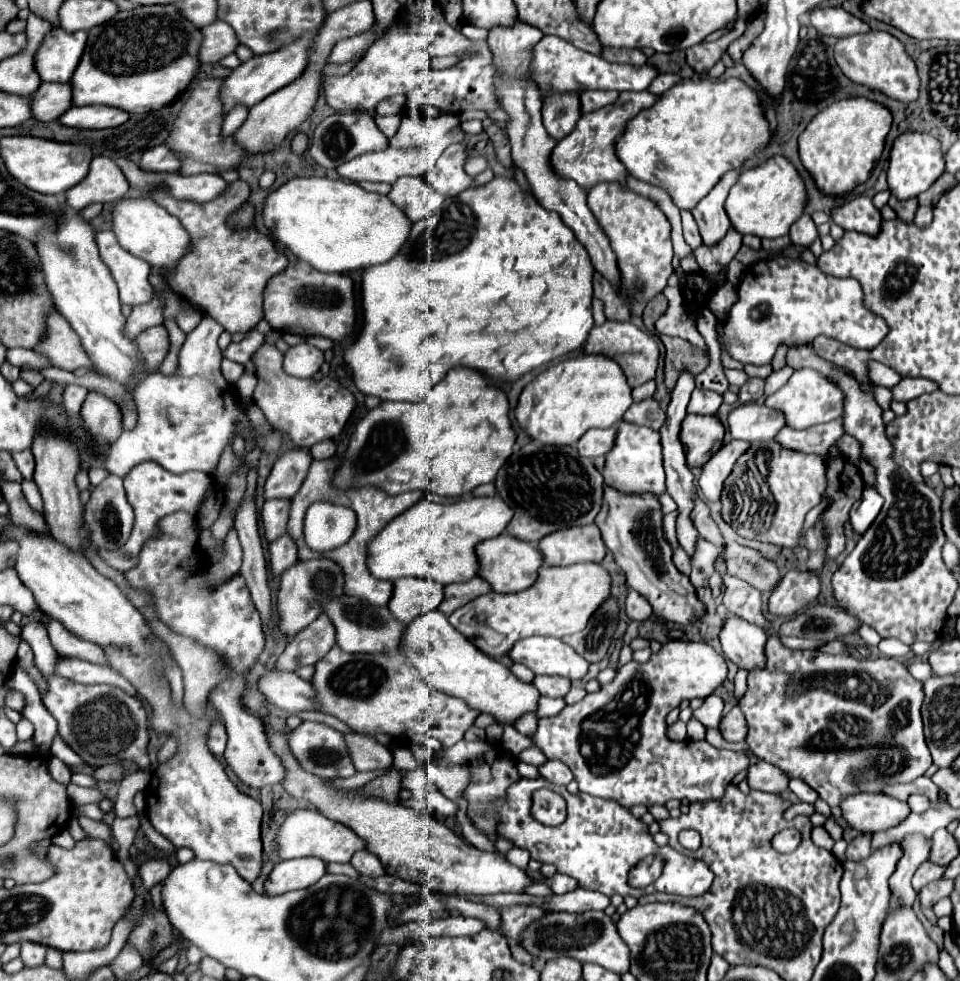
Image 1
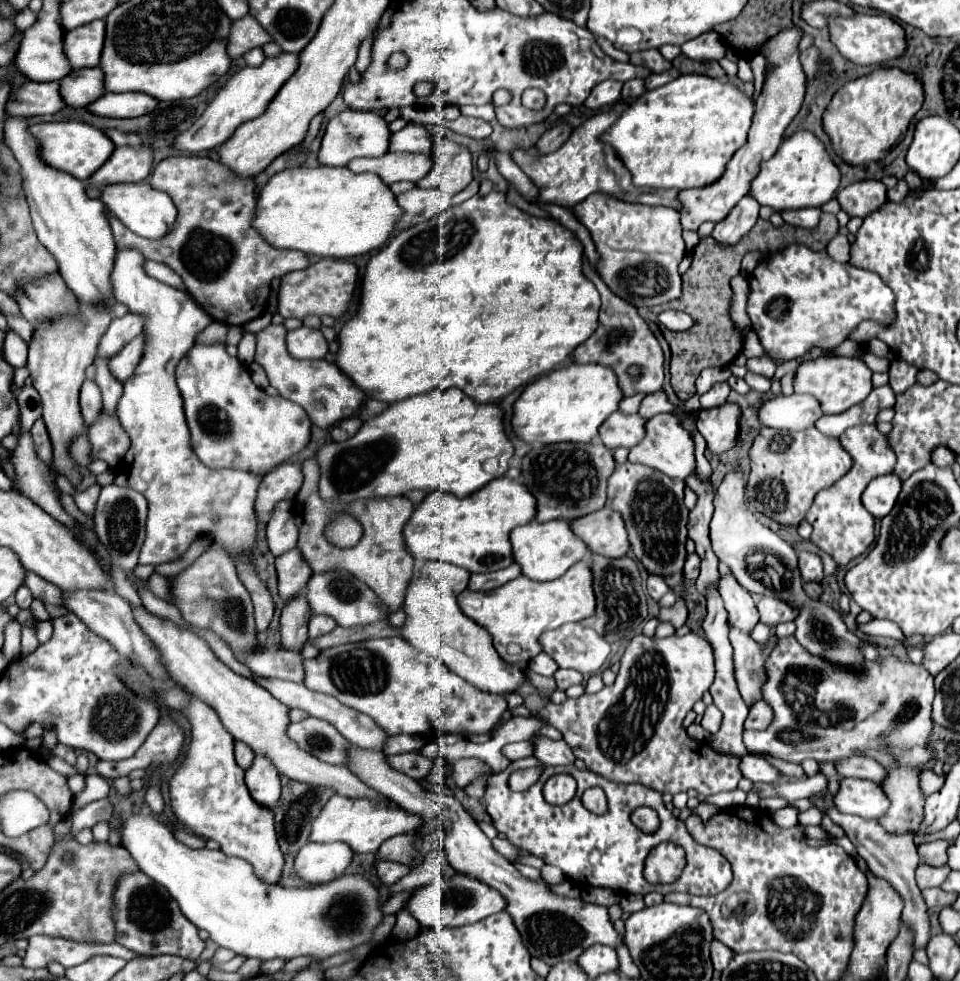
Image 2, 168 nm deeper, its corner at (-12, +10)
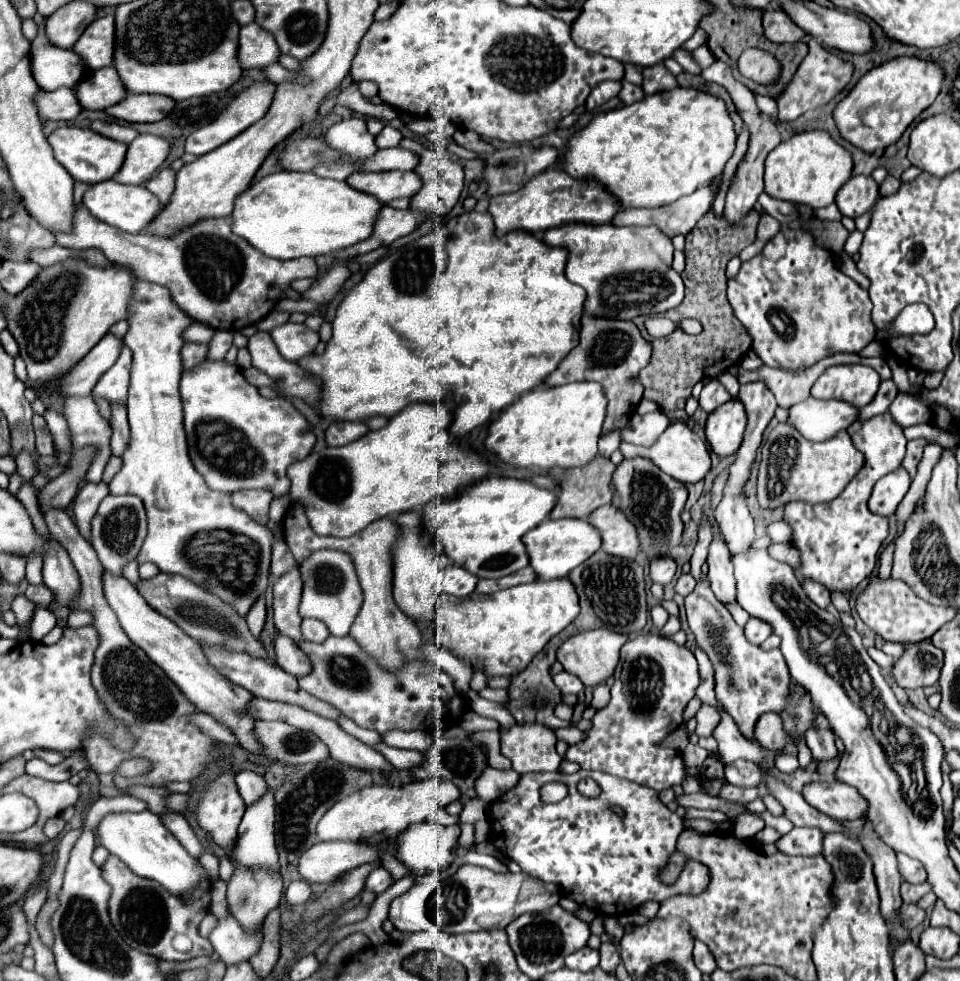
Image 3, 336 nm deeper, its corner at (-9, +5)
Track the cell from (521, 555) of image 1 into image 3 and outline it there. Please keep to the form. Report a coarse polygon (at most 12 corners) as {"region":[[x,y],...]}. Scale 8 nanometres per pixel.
{"region":[[547,518],[523,542],[539,580],[567,576],[601,548],[581,518]]}

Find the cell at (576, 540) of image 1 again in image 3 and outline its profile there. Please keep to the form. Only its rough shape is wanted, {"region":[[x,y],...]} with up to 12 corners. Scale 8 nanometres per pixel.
{"region":[[613,504],[597,508],[589,522],[601,532],[607,554],[635,558],[635,526]]}

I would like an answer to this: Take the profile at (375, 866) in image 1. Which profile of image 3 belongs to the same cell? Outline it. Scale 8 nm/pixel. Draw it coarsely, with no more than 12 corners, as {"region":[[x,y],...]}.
{"region":[[379,866],[367,876],[365,890],[385,892],[393,884],[391,874]]}

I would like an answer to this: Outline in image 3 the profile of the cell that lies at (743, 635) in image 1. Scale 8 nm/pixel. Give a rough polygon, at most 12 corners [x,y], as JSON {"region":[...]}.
{"region":[[713,534],[707,566],[717,600],[735,602],[729,550]]}

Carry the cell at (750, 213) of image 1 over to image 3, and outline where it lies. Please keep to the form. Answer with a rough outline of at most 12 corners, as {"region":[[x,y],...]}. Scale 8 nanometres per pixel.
{"region":[[827,130],[783,140],[765,192],[825,208],[853,156]]}

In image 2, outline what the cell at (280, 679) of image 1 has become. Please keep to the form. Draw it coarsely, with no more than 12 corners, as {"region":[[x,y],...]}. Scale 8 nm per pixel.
{"region":[[214,543],[174,577],[172,603],[256,675],[304,681],[300,651],[258,651],[254,609]]}

